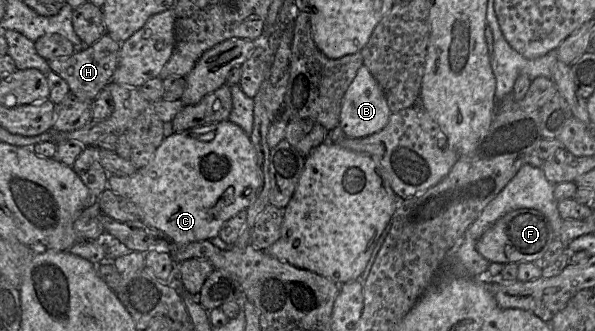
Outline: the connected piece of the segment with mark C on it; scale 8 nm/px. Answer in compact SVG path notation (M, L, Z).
M230 120L173 133L163 140L149 165L130 177L111 176L108 180L108 189L137 205L141 211L139 221L177 245L218 237L226 221L255 202L259 186L260 169L251 138Z

